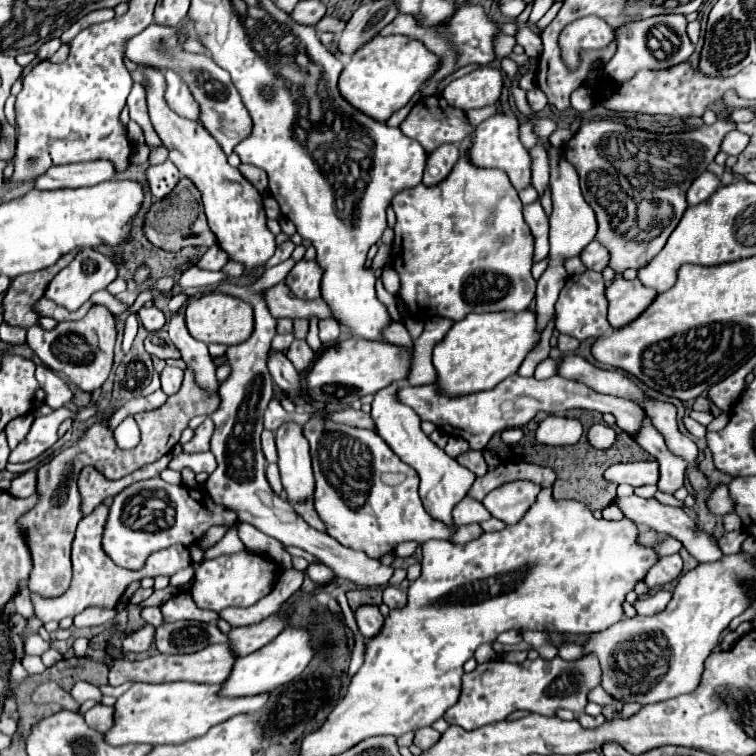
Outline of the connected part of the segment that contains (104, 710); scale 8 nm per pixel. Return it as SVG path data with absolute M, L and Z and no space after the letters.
M96 704L84 714L84 718L86 718L86 724L90 724L90 728L98 732L108 732L114 726L114 706Z

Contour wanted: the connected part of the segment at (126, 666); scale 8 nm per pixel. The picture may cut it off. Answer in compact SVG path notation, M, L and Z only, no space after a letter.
M230 642L208 646L208 648L204 648L200 652L194 652L194 654L180 654L180 656L158 654L158 656L150 656L150 658L144 658L144 660L134 660L134 662L130 662L130 660L112 660L108 664L110 684L112 686L120 686L124 682L160 684L160 682L178 682L178 680L200 682L200 684L222 684L224 680L228 680L236 660L238 660L238 656L232 650Z

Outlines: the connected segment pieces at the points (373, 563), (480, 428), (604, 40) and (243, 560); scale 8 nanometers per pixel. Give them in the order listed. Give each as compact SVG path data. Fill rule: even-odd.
M303 245L296 246L291 258L278 264L280 268L278 266L268 268L264 272L264 276L250 286L232 286L232 284L220 286L220 290L224 294L232 294L232 296L238 296L238 298L250 302L254 312L254 330L246 342L236 344L236 346L226 350L226 358L228 358L228 364L232 366L232 374L224 384L220 384L220 390L218 390L222 396L222 408L218 408L218 412L214 412L214 416L210 416L216 424L210 450L218 460L218 468L206 480L206 490L210 492L214 502L226 504L226 508L236 510L240 522L250 522L260 532L280 540L284 546L298 546L298 548L314 554L322 564L330 566L336 572L336 576L352 580L354 584L358 584L362 588L374 588L374 586L384 588L384 586L388 586L388 580L392 578L394 573L392 566L384 566L380 560L368 558L364 552L354 552L354 550L338 544L326 532L320 532L320 530L308 526L302 520L302 516L298 516L294 512L294 508L288 500L282 500L280 496L276 496L272 492L272 488L266 480L266 474L264 474L266 472L266 458L264 458L262 448L260 448L260 434L262 434L264 410L266 410L268 402L272 400L272 376L270 376L268 366L266 366L266 356L268 356L272 338L276 336L276 318L270 314L268 308L264 308L262 292L284 282L288 272L294 266L294 261L302 260L305 252L306 248Z
M518 374L510 376L510 380L504 380L498 388L492 388L490 392L474 392L466 396L440 396L436 384L428 386L410 386L404 384L396 392L398 402L410 406L420 420L428 420L436 424L436 428L448 436L460 436L464 438L472 450L484 450L492 434L502 432L506 428L522 428L528 424L538 412L548 412L548 414L558 414L564 410L572 408L582 408L582 410L596 410L596 412L610 412L616 418L616 424L634 436L638 432L638 424L642 422L642 410L628 400L618 400L614 396L606 396L600 392L594 392L582 382L568 380L562 376L552 376L548 380L536 380L536 378L522 378Z
M586 16L568 24L566 30L560 34L560 48L564 54L566 64L578 64L578 50L580 48L606 48L614 36L614 30L596 16Z
M242 550L238 554L224 554L202 562L196 570L194 586L190 592L196 606L204 610L220 612L228 606L248 608L272 592L276 576L278 576L278 566L272 558L250 550Z

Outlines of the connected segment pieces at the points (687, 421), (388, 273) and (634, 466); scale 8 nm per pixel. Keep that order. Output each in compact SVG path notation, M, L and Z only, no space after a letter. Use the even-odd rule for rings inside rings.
M684 416L682 422L684 422L686 430L688 430L692 436L696 436L696 438L704 438L704 436L706 436L706 428L704 428L702 424L698 424L696 420L692 420L690 416Z
M386 268L384 272L382 272L382 284L384 284L384 288L390 292L390 294L398 294L398 290L400 290L400 276L396 274L396 270L394 268Z
M646 460L646 462L614 464L606 470L604 476L608 482L616 482L616 484L630 484L630 486L656 484L658 482L658 462Z

